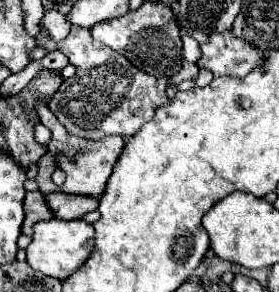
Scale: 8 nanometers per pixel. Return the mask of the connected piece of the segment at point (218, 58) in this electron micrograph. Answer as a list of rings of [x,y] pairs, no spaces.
[[[230,31],[226,33],[208,33],[210,41],[200,45],[202,57],[198,67],[204,67],[214,73],[214,77],[230,75],[230,77],[246,77],[252,67],[262,63],[262,55],[250,43],[236,39]]]

